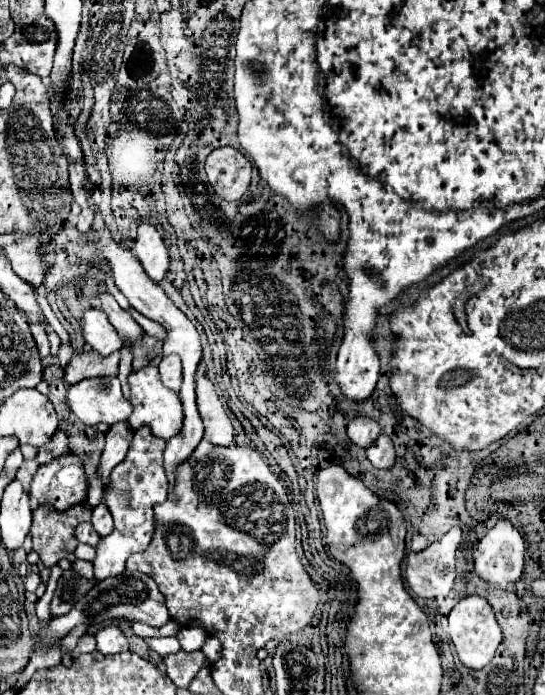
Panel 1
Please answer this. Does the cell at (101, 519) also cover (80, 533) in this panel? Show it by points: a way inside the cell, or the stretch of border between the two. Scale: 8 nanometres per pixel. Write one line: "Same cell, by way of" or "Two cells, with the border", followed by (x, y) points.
Two cells, with the border (90, 521), (93, 524), (95, 531), (99, 533), (100, 538)

